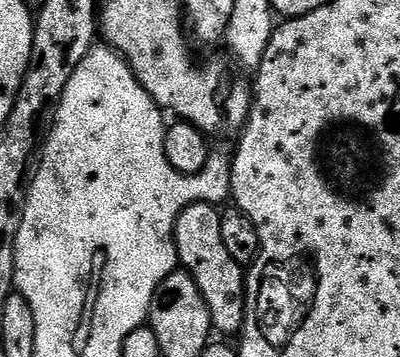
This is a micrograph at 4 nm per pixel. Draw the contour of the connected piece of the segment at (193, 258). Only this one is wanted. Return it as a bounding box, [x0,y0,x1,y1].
[175,203,247,334]

